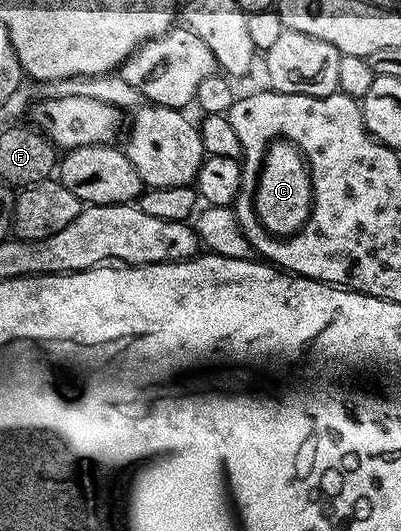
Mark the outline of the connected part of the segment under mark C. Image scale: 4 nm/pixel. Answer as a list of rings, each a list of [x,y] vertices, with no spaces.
[[[276,140],[271,143],[263,167],[259,173],[255,189],[255,207],[253,213],[268,234],[275,237],[290,237],[307,223],[311,215],[312,193],[311,172],[306,159],[299,148],[287,140]]]

